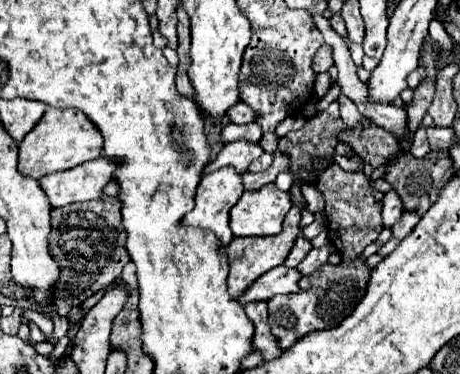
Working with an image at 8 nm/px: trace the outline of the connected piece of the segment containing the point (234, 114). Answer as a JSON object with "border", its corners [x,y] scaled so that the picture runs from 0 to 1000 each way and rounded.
{"border":[[[517,270],[517,281],[504,281],[504,291],[496,291],[491,307],[500,329],[543,329],[552,318],[548,291],[539,291],[539,281],[530,281],[526,270]]]}

